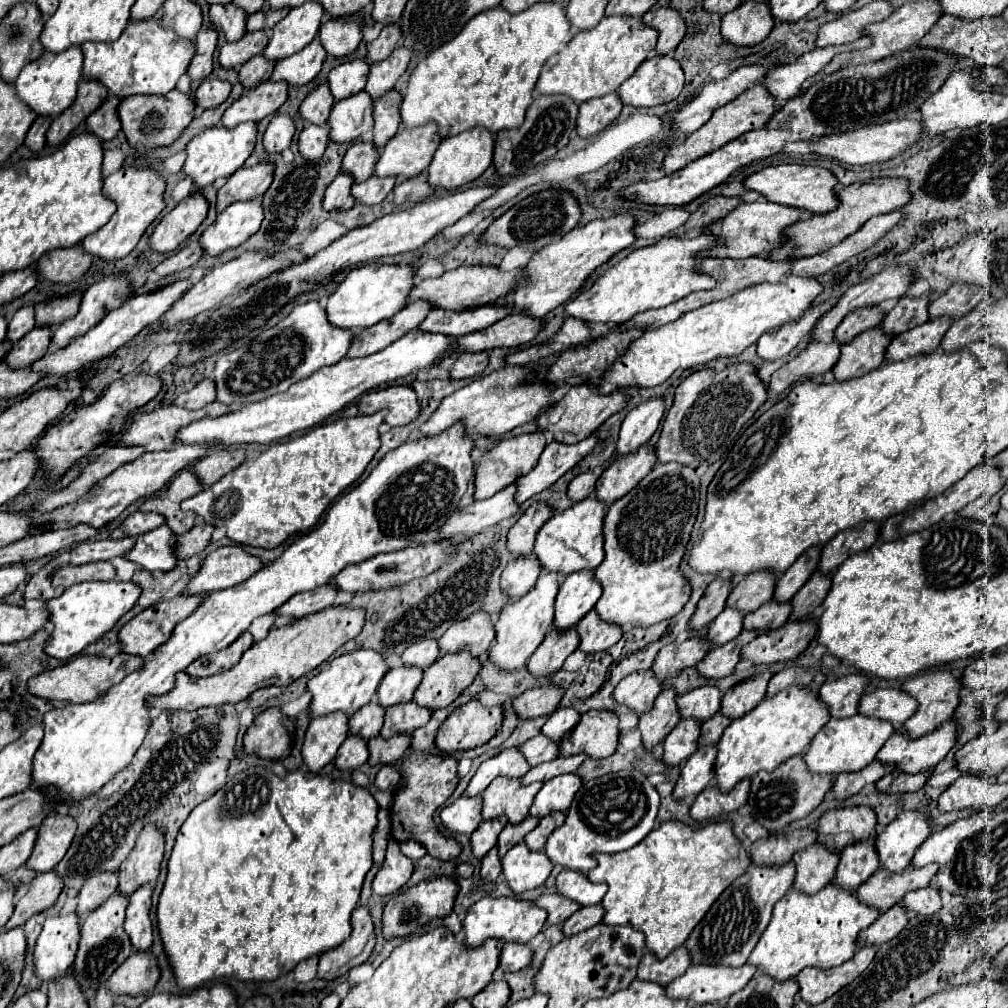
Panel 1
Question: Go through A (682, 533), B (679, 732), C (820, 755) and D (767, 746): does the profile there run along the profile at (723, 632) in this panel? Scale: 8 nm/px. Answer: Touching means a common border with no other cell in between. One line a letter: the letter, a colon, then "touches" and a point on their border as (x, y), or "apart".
A: apart
B: apart
C: apart
D: apart

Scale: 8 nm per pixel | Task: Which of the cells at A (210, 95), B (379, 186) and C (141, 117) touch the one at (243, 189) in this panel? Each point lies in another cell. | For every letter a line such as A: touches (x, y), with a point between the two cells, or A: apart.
A: apart
B: apart
C: apart

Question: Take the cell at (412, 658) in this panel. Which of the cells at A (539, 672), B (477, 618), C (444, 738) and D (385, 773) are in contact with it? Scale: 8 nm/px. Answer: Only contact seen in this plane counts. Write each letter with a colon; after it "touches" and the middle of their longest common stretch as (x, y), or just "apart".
A: apart
B: touches (438, 647)
C: apart
D: apart

